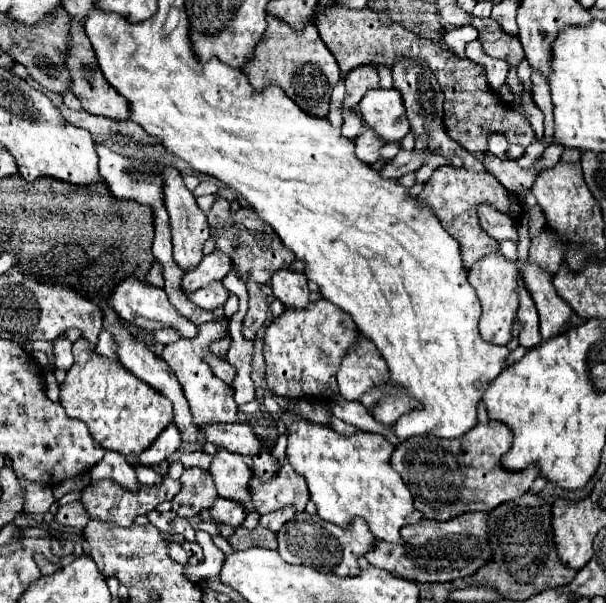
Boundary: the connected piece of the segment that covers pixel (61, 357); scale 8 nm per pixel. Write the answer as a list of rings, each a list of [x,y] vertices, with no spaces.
[[[59,338],[53,346],[53,366],[55,366],[55,370],[69,370],[71,364],[73,364],[71,342],[65,338]]]

